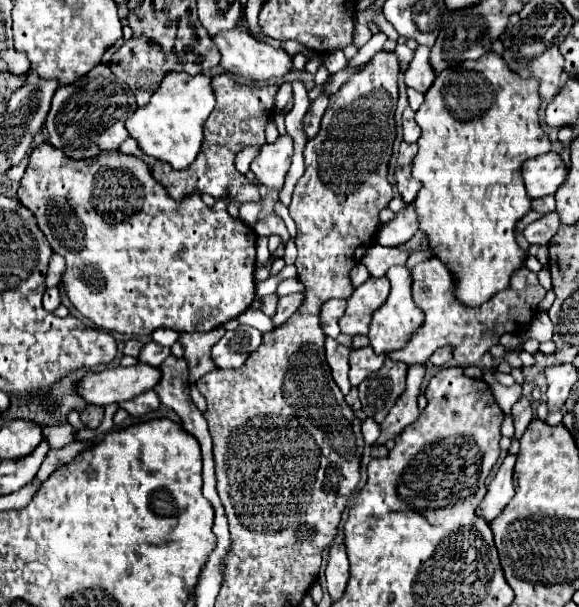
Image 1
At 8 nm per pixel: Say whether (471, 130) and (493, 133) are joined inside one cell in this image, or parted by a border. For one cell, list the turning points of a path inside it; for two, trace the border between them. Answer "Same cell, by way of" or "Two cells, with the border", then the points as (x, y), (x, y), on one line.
Same cell, by way of (472, 124), (478, 128)

